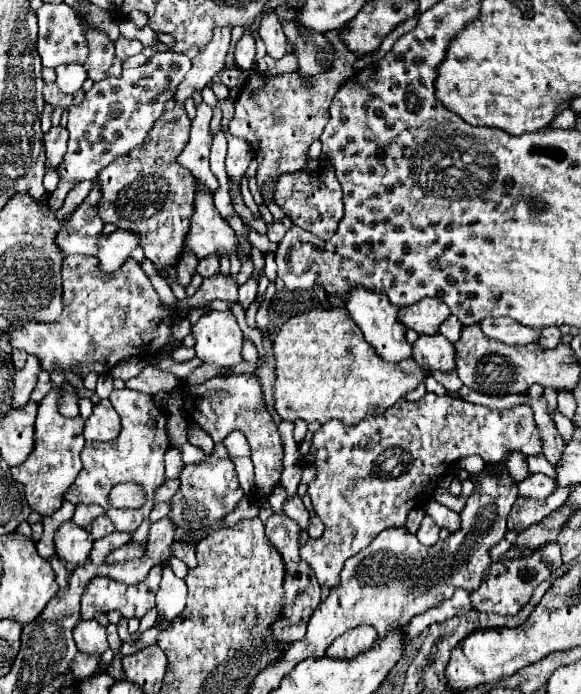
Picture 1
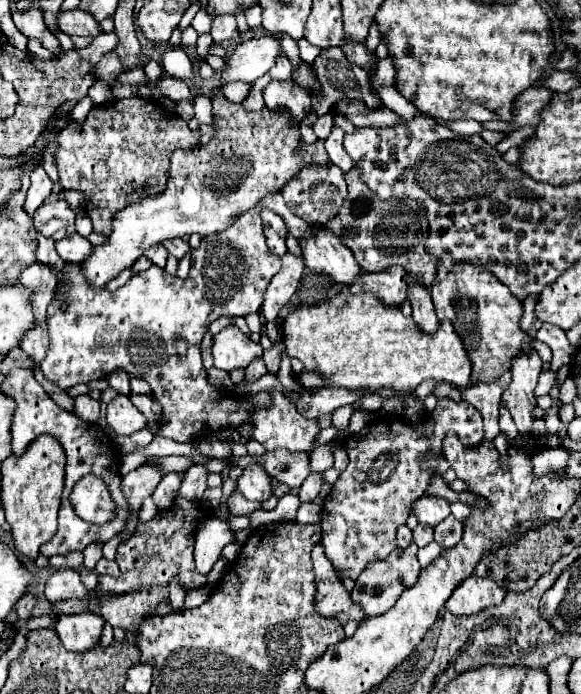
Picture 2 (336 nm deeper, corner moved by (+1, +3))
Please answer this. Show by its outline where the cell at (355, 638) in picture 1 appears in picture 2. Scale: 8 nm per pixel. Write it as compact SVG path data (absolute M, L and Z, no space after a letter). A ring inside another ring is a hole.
M411 542L407 548L397 548L385 560L373 562L371 566L367 566L367 570L363 570L363 574L355 582L351 600L359 608L363 608L365 618L379 616L379 614L387 612L389 608L393 608L393 604L399 600L399 596L417 582L419 572L421 572L421 566L417 562L417 550L419 550L419 546L415 546L415 542Z

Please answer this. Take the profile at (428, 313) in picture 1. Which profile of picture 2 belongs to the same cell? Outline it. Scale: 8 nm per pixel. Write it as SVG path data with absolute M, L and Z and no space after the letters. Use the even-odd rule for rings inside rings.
M391 266L383 272L363 272L353 284L351 292L371 292L379 294L379 300L383 300L387 306L401 306L407 300L409 286L407 286L407 272L403 266Z

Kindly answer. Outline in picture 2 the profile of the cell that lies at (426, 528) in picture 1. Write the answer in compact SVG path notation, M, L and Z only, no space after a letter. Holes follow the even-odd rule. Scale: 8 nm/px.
M417 524L417 528L413 530L413 540L417 542L419 548L423 548L425 544L429 544L433 540L433 528L425 526L425 524Z

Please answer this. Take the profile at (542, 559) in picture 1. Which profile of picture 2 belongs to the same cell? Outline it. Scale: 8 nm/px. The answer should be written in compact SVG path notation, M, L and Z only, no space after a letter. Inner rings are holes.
M473 574L467 580L463 580L463 584L453 592L445 608L453 614L469 616L489 606L501 604L503 598L505 598L505 590L499 584L491 582L491 578L479 578Z

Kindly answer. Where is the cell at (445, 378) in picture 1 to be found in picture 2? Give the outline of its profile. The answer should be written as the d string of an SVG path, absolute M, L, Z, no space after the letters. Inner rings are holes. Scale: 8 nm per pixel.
M341 290L327 302L293 310L283 320L283 342L287 354L305 364L305 372L317 372L323 378L325 388L347 388L349 392L361 392L365 396L375 394L381 388L391 388L399 394L413 392L423 380L429 378L465 388L471 378L471 362L467 360L465 348L455 336L451 322L443 320L439 330L433 336L427 336L417 330L413 318L405 318L399 308L385 306L371 292L351 294L349 290Z

